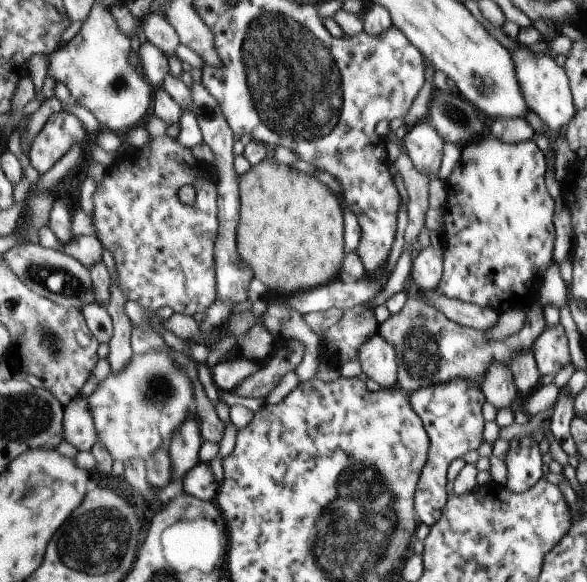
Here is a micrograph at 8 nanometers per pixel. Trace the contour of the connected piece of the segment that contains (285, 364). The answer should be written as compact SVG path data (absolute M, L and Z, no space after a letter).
M290 340L288 349L278 349L267 362L266 367L256 375L248 377L235 391L242 398L266 399L280 384L280 381L302 363L304 345Z

